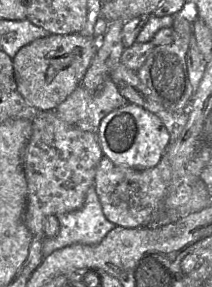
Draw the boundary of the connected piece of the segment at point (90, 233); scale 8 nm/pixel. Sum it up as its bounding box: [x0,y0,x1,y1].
[42,186,115,258]

